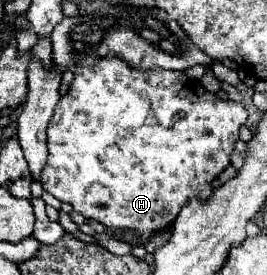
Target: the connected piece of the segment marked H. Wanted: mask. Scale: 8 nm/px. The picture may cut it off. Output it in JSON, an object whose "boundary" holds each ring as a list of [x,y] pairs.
{"boundary":[[[107,54],[103,58],[97,58],[91,68],[75,68],[75,80],[69,86],[69,92],[65,96],[61,96],[61,100],[55,106],[55,114],[47,126],[47,164],[41,170],[41,186],[45,192],[53,194],[57,200],[67,202],[73,206],[75,212],[83,214],[85,218],[93,218],[97,222],[101,222],[103,226],[107,226],[109,230],[113,230],[115,234],[119,232],[131,232],[135,238],[131,240],[133,244],[143,246],[145,242],[149,242],[153,238],[155,232],[163,232],[169,230],[177,218],[177,214],[181,212],[183,206],[187,206],[193,198],[197,200],[209,200],[213,188],[213,180],[229,166],[229,156],[231,150],[235,146],[235,142],[239,140],[239,126],[243,126],[247,120],[247,110],[241,102],[233,102],[233,100],[221,100],[217,94],[207,92],[199,80],[189,78],[185,72],[177,72],[177,70],[159,70],[159,68],[151,68],[151,70],[137,70],[133,66],[129,66],[127,62],[123,62],[117,54]]]}

